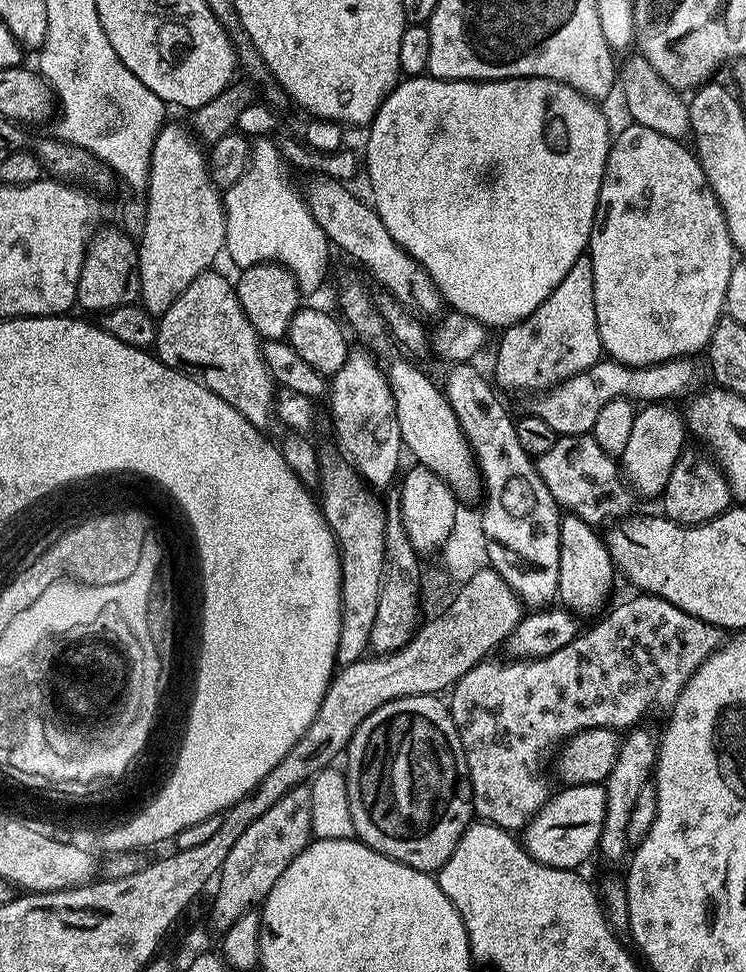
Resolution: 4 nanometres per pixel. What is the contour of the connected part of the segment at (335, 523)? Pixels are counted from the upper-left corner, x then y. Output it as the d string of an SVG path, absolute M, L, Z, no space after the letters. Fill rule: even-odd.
M325 454L319 459L318 496L322 501L324 521L336 535L340 549L340 634L336 663L343 666L361 659L370 648L370 632L383 586L387 514L385 501L375 496L377 493L347 459L339 460Z

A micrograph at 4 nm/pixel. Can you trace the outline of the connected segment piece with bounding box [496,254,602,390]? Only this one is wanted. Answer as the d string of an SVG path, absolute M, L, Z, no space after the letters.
M587 254L578 258L566 278L525 320L503 329L496 348L496 380L504 388L547 390L594 366L601 359L598 322L594 314L594 266Z

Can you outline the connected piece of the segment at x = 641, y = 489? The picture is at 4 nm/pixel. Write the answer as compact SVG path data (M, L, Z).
M652 402L637 411L626 450L618 457L622 465L622 475L635 495L637 492L640 496L659 497L663 493L666 482L670 482L670 470L674 470L678 458L685 451L685 423L681 415L679 418L674 411L666 407L668 406Z

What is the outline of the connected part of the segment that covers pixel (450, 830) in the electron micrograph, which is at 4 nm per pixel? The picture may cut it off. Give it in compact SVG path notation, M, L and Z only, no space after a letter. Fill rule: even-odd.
M439 695L435 696L407 696L386 702L374 714L370 714L358 726L358 730L352 735L352 741L348 743L346 753L348 764L346 775L348 777L348 793L350 794L350 818L354 818L355 839L367 848L373 848L378 854L382 854L391 860L402 862L419 872L429 874L435 873L448 861L450 854L454 854L454 846L462 838L462 834L473 823L474 813L472 811L472 787L470 786L470 774L466 766L466 754L462 750L462 738L458 738L458 730L454 726L449 705L444 704Z

